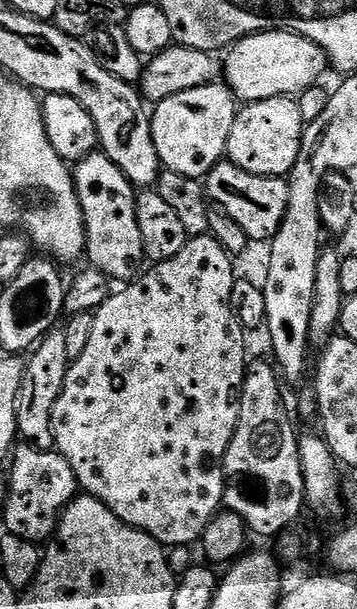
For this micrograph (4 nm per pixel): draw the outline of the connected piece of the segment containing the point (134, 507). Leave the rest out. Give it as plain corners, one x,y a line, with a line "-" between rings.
212,236
190,237
188,244
179,252
179,256
171,256
171,260
163,260
150,265
145,275
134,277
121,291
119,289
109,295
106,302
92,311
91,337
87,349
78,358
72,359
67,372
67,380
63,384
63,392
55,404
53,413
53,440
57,453
62,454
71,464
77,477
77,485
90,498
97,498
119,520
128,526
147,532
154,540
166,548
172,546
189,546
200,539
207,524
222,509
225,501
225,453
235,436
239,424
239,408
241,407
241,389
245,383
247,357
245,358
246,331
239,324
235,312
231,308
231,288
235,281
233,274
234,259

